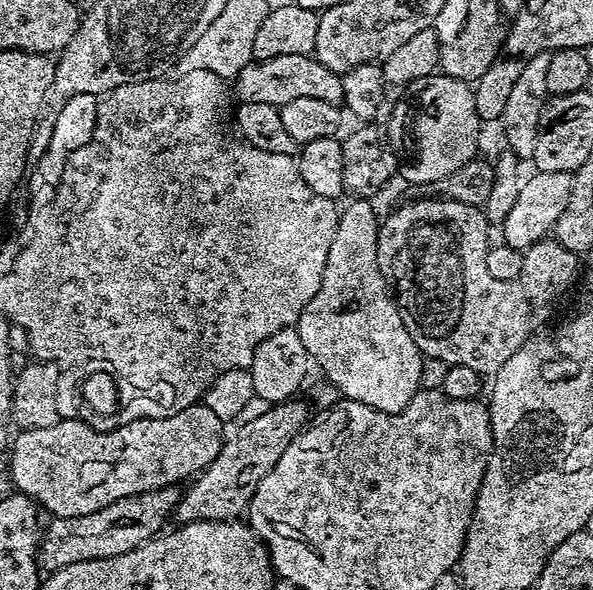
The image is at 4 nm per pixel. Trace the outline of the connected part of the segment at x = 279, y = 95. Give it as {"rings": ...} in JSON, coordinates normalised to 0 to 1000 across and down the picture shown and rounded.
{"rings":[[[514,90],[444,92],[440,97],[430,93],[405,107],[398,127],[388,132],[384,164],[395,178],[438,175],[479,186],[492,175],[513,175],[513,168],[572,169],[573,137],[546,120],[546,114],[540,114],[540,107],[533,107],[528,95]]]}

